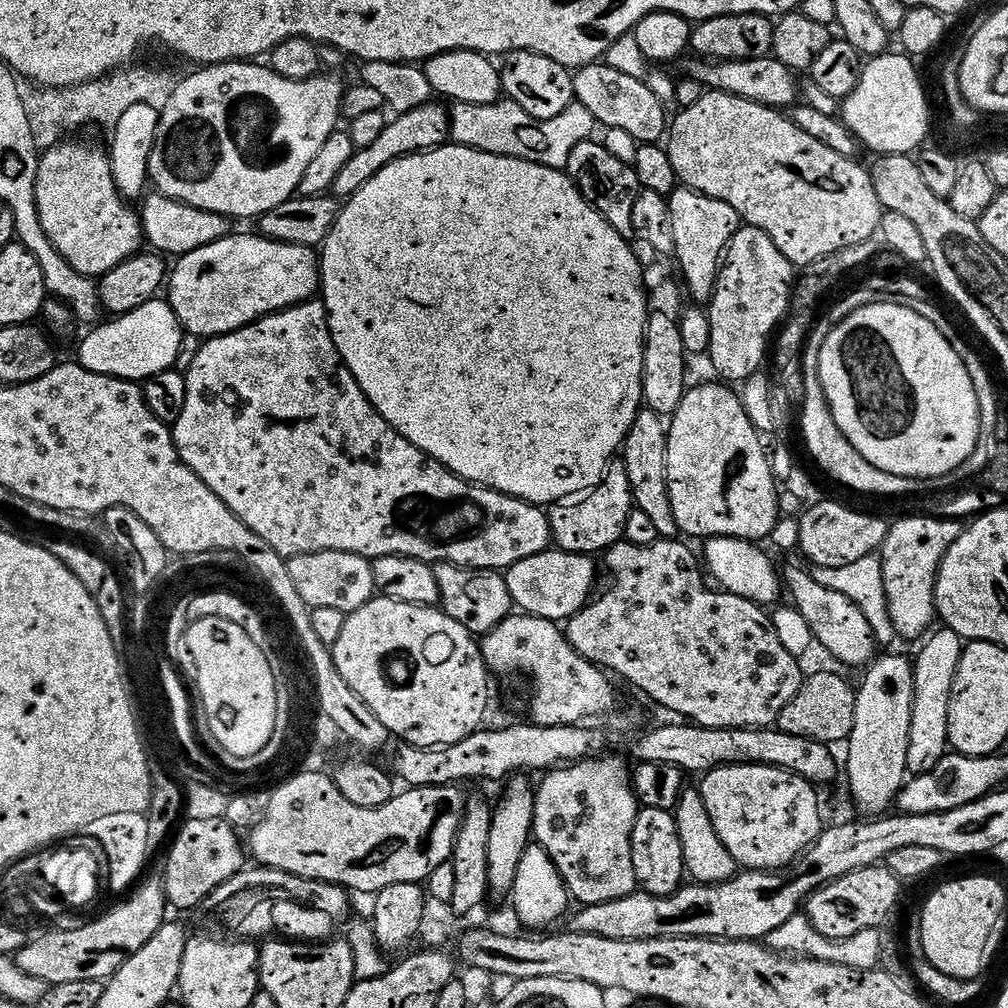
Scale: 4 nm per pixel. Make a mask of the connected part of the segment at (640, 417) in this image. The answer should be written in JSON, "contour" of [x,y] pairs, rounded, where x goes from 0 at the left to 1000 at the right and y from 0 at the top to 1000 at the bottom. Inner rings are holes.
{"contour":[[[641,403],[631,410],[629,419],[623,430],[619,432],[617,441],[617,459],[621,466],[621,474],[625,474],[627,499],[649,517],[652,533],[667,534],[673,525],[669,518],[669,506],[665,502],[663,489],[663,471],[661,470],[661,438],[663,438],[663,422],[660,414],[654,413]]]}

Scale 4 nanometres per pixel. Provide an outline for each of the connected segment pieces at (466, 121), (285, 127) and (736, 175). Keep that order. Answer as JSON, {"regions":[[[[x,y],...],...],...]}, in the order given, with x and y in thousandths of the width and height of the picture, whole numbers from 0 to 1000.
{"regions":[[[[495,97],[485,103],[449,102],[446,107],[446,135],[451,142],[473,147],[476,151],[489,151],[499,155],[513,155],[526,161],[559,168],[565,157],[565,149],[573,141],[588,134],[589,120],[585,109],[573,102],[566,102],[545,119],[526,117],[518,105],[508,99]]],[[[222,60],[218,63],[204,63],[193,68],[188,75],[179,75],[173,85],[173,91],[169,94],[169,99],[165,105],[158,109],[156,121],[156,133],[153,137],[152,148],[149,149],[146,178],[154,184],[158,191],[167,194],[169,197],[179,198],[188,204],[199,206],[204,209],[212,209],[225,216],[231,214],[250,214],[257,216],[264,208],[272,208],[280,200],[292,193],[298,186],[300,169],[308,161],[308,157],[315,151],[319,141],[328,131],[334,130],[333,119],[338,118],[337,103],[340,101],[343,83],[333,75],[321,75],[322,73],[313,73],[297,79],[296,77],[282,77],[273,69],[266,66],[262,62],[251,62],[245,60]]],[[[700,89],[694,94],[692,101],[688,101],[688,105],[681,105],[672,112],[668,119],[666,116],[661,127],[661,146],[665,157],[665,165],[669,165],[669,173],[672,175],[674,182],[678,186],[687,187],[689,190],[695,190],[704,196],[724,200],[724,204],[728,204],[728,208],[732,208],[734,217],[738,222],[754,226],[760,232],[764,232],[768,244],[772,244],[774,251],[787,264],[797,264],[800,261],[807,260],[808,257],[823,252],[825,249],[833,248],[839,244],[847,244],[848,241],[853,241],[857,237],[863,237],[870,233],[875,207],[871,200],[871,192],[867,192],[864,170],[858,164],[856,167],[851,160],[836,155],[831,148],[816,143],[812,136],[805,135],[800,128],[793,127],[788,120],[781,119],[777,110],[764,107],[760,103],[753,103],[747,99],[732,97],[723,91]]]]}

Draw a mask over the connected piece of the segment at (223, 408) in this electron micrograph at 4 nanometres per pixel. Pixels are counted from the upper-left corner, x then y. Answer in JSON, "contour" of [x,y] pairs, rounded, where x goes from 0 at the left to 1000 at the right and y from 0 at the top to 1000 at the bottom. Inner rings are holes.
{"contour":[[[320,297],[299,298],[297,302],[289,302],[287,306],[279,306],[276,310],[259,313],[249,321],[233,325],[231,329],[219,329],[217,333],[205,334],[192,351],[188,363],[182,366],[181,372],[185,393],[181,399],[181,411],[177,411],[175,420],[170,422],[171,439],[174,440],[181,458],[192,470],[196,470],[200,478],[204,478],[207,486],[232,511],[253,530],[262,534],[281,554],[304,548],[335,546],[350,548],[362,554],[395,550],[426,558],[441,556],[461,560],[464,563],[499,565],[514,558],[514,554],[534,550],[545,543],[544,509],[537,501],[526,500],[512,492],[503,492],[501,488],[479,484],[476,480],[468,480],[457,472],[451,472],[442,462],[434,458],[433,453],[425,452],[415,446],[415,442],[399,435],[399,431],[395,431],[395,427],[391,427],[391,423],[387,423],[383,415],[379,415],[379,411],[375,411],[375,407],[363,395],[363,391],[355,383],[331,343]]]}

